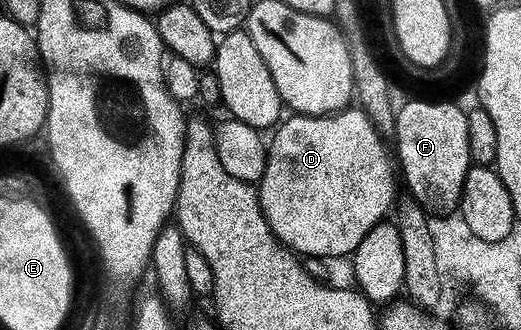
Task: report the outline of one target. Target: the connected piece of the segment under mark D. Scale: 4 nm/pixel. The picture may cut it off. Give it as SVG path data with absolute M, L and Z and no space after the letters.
M347 107L338 113L325 113L319 117L307 113L288 117L273 130L274 138L269 138L267 165L256 185L264 219L277 241L303 258L349 258L354 249L360 247L364 235L391 216L395 198L400 193L391 150L390 153L386 150L387 142L359 107Z

